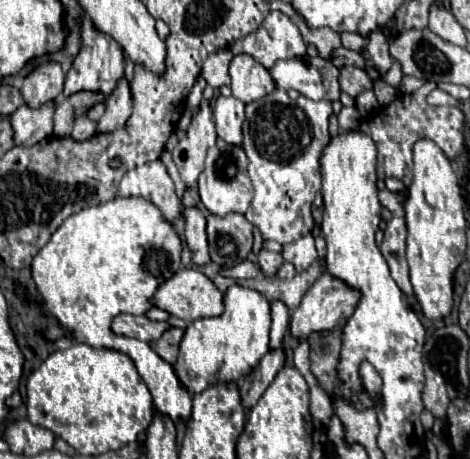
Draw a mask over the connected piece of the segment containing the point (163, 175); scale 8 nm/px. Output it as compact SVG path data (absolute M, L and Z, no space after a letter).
M151 161L125 173L119 185L121 197L143 197L157 205L167 223L175 223L181 201L175 195L173 179L161 161Z

